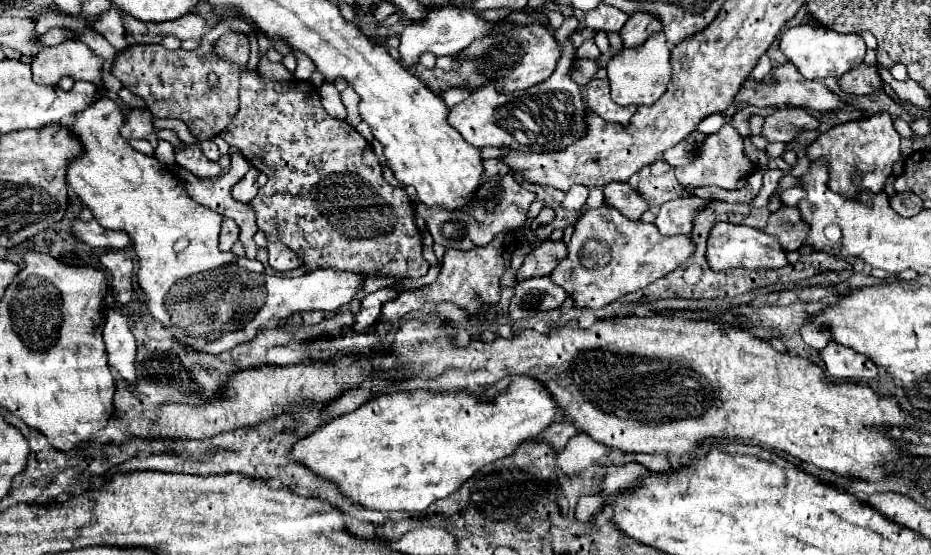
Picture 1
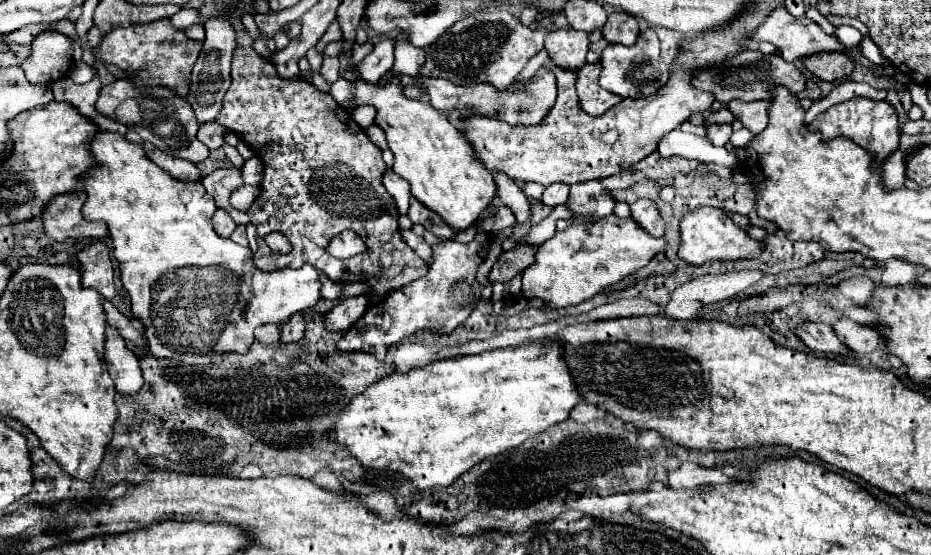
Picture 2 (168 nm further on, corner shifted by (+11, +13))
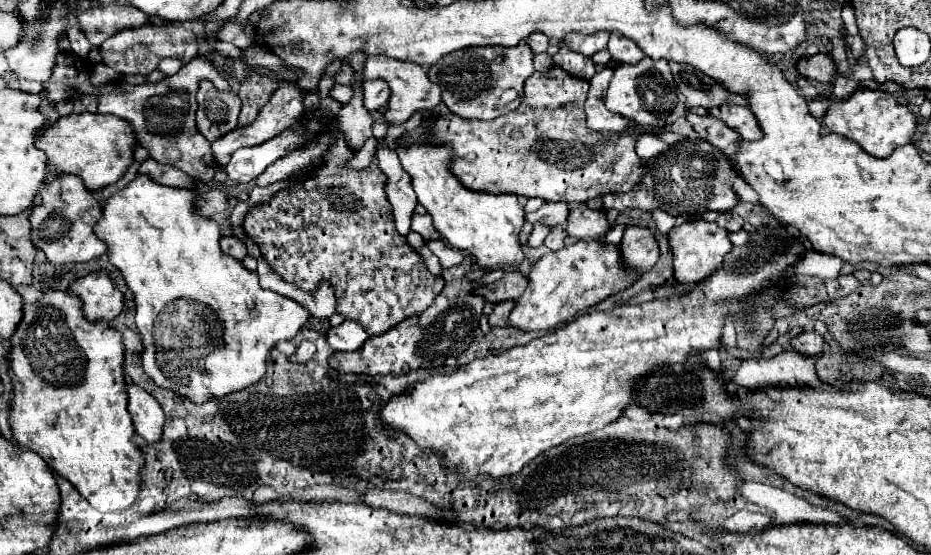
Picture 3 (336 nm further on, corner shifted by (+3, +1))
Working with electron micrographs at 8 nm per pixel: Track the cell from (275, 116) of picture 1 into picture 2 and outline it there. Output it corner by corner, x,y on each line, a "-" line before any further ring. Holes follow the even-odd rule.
237,47
233,53
231,65
231,87
223,97
221,113
217,121
233,131
241,141
249,143
255,157
259,157
265,165
261,193
247,209
251,223
257,227
259,249
255,253
255,265
261,271
273,271
291,267
297,269
303,263
309,263
323,271
333,281
371,281
371,295
383,297
391,289
399,289
427,273
427,263
401,239
399,233
399,211
393,197
383,187
383,173
387,165
381,159
381,149
369,141
365,131
353,121
351,113
347,113
329,93
317,91
307,79
293,77
283,79
271,61
263,59
255,53
253,47
-
345,229
355,231
367,245
367,251
353,255
351,259
335,259
325,253
325,245
335,235
-
279,231
291,243
289,255
277,255
273,251
265,251
263,235

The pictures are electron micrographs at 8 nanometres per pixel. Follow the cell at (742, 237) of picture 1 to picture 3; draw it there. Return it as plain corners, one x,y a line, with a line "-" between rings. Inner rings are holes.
691,221
677,225
669,231
669,245
673,253
673,277
677,283
699,283
713,269
717,269
723,261
723,257
733,249
725,229
719,229
715,225
709,225
707,221

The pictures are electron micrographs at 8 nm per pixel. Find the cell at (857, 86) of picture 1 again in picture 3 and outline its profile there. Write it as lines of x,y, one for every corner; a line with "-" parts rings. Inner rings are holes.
817,53
811,57
799,57
795,61
795,67
803,77
815,79
821,83
831,83
837,77
835,63
833,63
831,55
827,55
827,53

